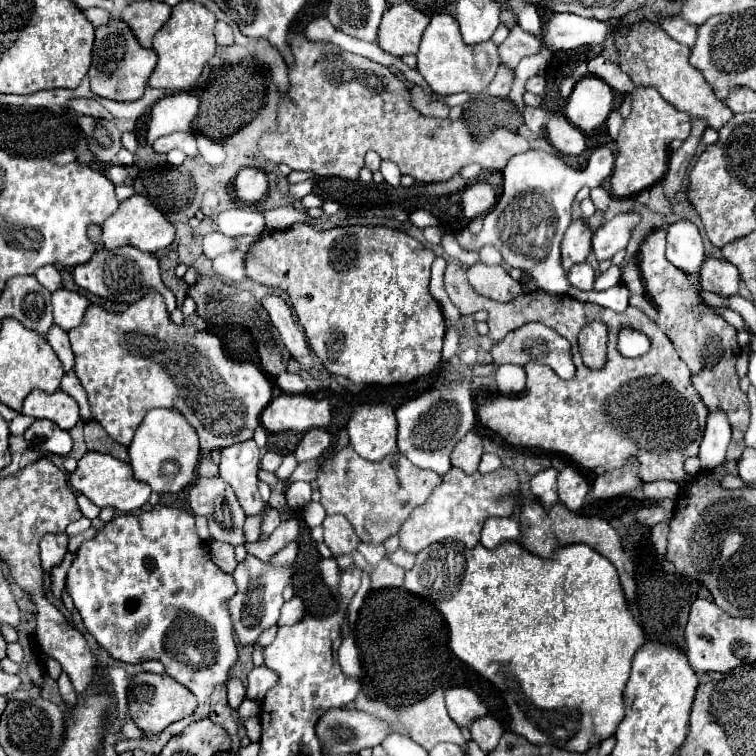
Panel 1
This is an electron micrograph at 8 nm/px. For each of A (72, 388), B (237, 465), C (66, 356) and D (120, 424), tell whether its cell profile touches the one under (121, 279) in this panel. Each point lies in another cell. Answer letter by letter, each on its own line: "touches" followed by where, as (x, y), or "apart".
A: apart
B: apart
C: apart
D: touches (158, 293)

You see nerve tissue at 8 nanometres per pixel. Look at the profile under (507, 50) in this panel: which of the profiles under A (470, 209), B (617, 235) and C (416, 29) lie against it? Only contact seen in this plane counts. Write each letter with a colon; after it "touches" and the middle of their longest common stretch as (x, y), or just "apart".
A: apart
B: apart
C: apart

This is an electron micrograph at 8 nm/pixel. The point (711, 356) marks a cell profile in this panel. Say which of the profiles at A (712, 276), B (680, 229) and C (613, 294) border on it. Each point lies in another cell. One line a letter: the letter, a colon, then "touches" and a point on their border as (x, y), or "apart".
A: touches (700, 281)
B: touches (670, 261)
C: touches (628, 292)

